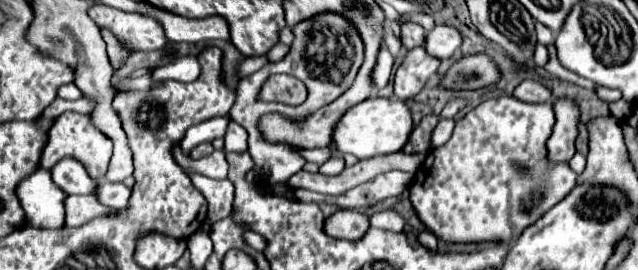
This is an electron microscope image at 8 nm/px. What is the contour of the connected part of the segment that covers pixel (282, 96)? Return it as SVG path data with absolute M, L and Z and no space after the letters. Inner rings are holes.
M271 75L261 87L261 101L279 101L285 105L301 105L307 99L305 85L289 75Z

